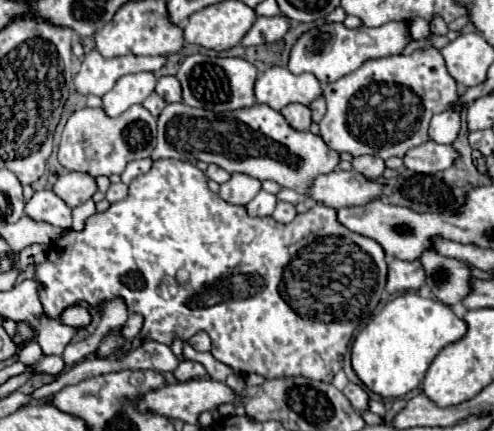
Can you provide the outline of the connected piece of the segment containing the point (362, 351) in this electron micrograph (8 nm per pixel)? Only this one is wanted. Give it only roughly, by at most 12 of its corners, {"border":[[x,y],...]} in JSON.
{"border":[[406,292],[354,340],[352,368],[382,398],[414,390],[466,334],[440,300]]}

